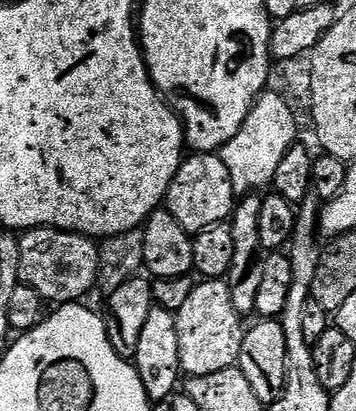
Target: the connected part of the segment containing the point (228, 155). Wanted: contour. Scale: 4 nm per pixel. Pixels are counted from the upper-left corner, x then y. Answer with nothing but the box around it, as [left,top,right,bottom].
[218,91,297,195]

